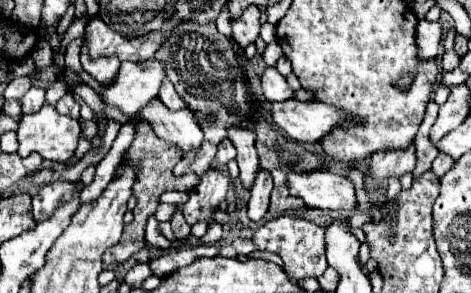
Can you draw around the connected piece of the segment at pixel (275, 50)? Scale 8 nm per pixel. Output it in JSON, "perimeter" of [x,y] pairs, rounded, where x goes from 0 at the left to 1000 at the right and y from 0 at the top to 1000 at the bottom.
{"perimeter":[[[588,143],[567,150],[567,171],[563,171],[563,184],[558,184],[558,205],[563,205],[567,225],[588,225],[588,205],[592,205],[597,191],[601,191],[601,171],[597,171],[597,157],[592,157]]]}

